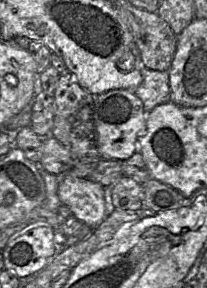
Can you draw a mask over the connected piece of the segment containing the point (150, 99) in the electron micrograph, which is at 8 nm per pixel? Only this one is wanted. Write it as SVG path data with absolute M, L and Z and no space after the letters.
M145 66L140 72L143 80L133 92L148 113L157 105L170 101L169 74L168 71L152 70Z

